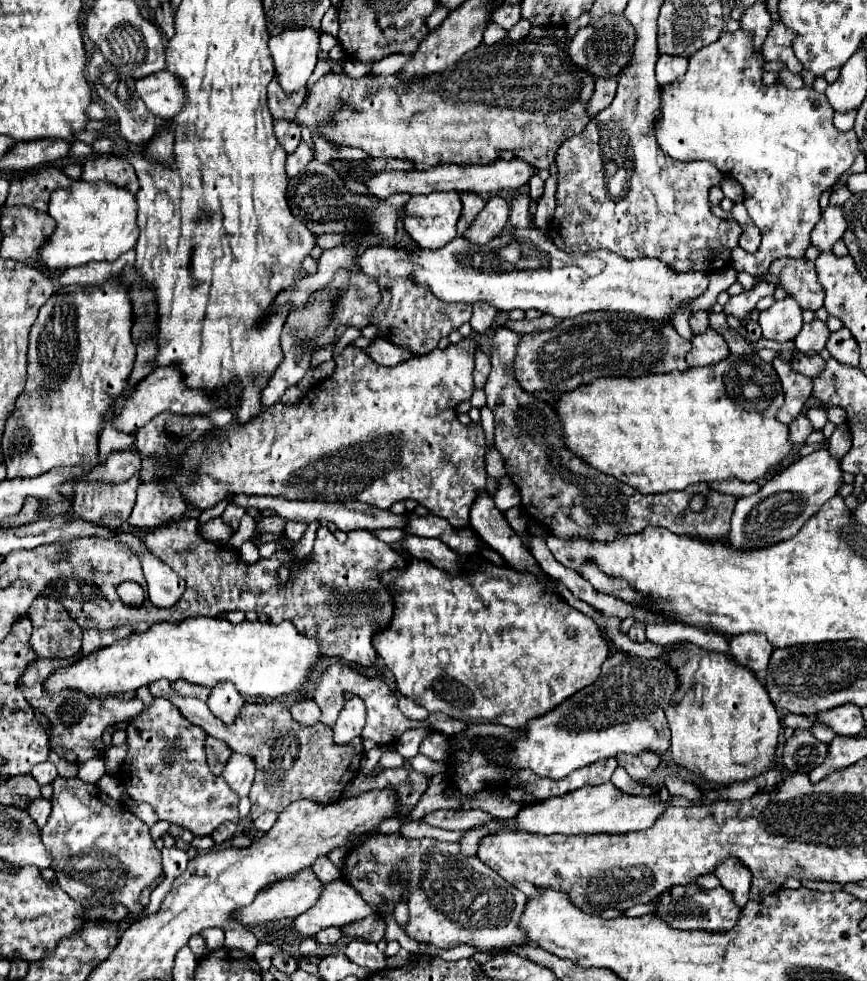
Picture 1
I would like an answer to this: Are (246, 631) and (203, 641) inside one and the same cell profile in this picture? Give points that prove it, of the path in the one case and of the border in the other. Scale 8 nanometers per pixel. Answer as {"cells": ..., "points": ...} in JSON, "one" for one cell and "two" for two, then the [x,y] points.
{"cells":"one","points":[[224,641]]}

